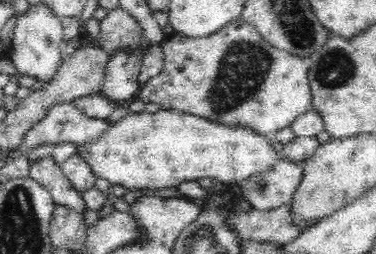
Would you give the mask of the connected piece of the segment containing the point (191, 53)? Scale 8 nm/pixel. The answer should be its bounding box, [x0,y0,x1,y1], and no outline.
[137,18,313,137]

